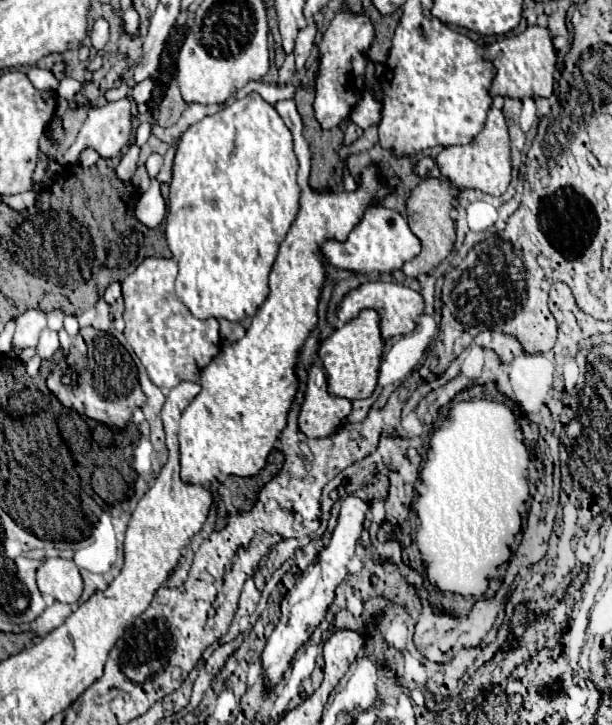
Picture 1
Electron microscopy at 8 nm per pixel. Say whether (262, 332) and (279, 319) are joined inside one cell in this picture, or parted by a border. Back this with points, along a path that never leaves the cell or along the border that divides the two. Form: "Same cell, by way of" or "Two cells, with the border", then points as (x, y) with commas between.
Same cell, by way of (272, 338)

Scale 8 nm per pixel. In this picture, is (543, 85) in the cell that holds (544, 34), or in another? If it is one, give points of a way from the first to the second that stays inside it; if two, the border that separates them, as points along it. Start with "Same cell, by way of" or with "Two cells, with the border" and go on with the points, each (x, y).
Same cell, by way of (534, 60)

